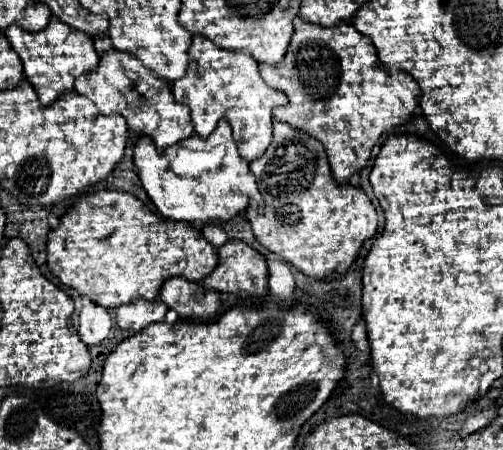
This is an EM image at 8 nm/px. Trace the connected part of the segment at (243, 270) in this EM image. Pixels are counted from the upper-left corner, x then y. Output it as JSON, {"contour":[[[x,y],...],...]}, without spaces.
{"contour":[[[229,240],[225,246],[217,250],[219,254],[219,264],[217,268],[203,278],[203,288],[205,290],[217,290],[223,294],[245,294],[255,300],[265,300],[267,298],[267,280],[269,280],[269,270],[265,258],[247,246],[241,240]]]}

